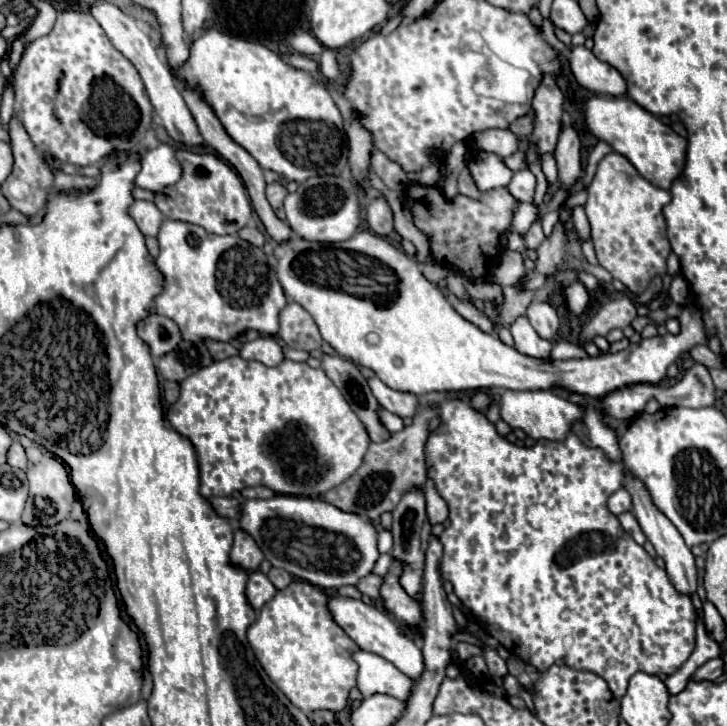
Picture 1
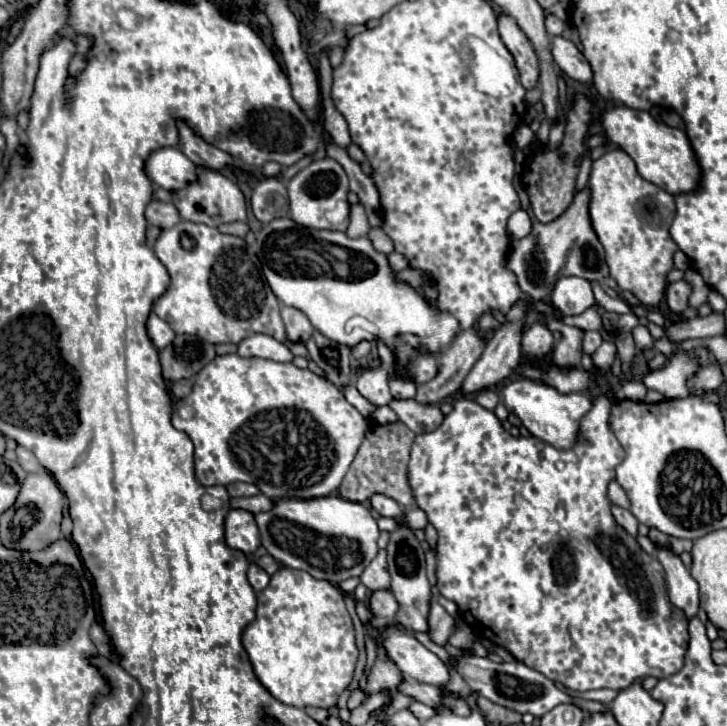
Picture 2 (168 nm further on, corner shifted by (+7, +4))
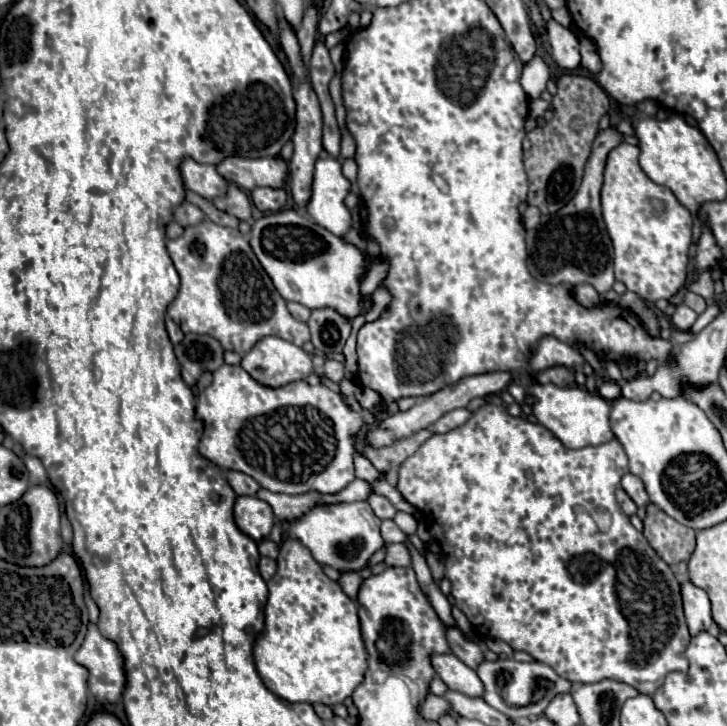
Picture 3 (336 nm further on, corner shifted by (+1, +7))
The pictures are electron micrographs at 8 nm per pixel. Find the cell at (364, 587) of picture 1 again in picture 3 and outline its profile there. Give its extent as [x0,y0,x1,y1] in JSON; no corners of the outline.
[384,543,410,567]

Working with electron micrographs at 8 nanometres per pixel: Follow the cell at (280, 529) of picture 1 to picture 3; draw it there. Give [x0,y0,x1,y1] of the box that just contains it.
[278,501,384,573]

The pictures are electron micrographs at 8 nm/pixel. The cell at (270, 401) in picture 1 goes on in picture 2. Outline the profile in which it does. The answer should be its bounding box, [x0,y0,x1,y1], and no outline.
[172,354,366,500]

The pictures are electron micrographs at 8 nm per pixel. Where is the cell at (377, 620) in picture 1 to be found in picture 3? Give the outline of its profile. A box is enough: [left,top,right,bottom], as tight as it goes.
[430,653,484,697]

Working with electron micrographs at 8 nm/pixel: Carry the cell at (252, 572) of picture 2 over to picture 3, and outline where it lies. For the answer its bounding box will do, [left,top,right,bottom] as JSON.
[258,557,276,581]

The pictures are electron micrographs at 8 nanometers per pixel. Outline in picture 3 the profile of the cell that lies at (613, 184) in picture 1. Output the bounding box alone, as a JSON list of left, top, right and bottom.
[602,143,694,303]

